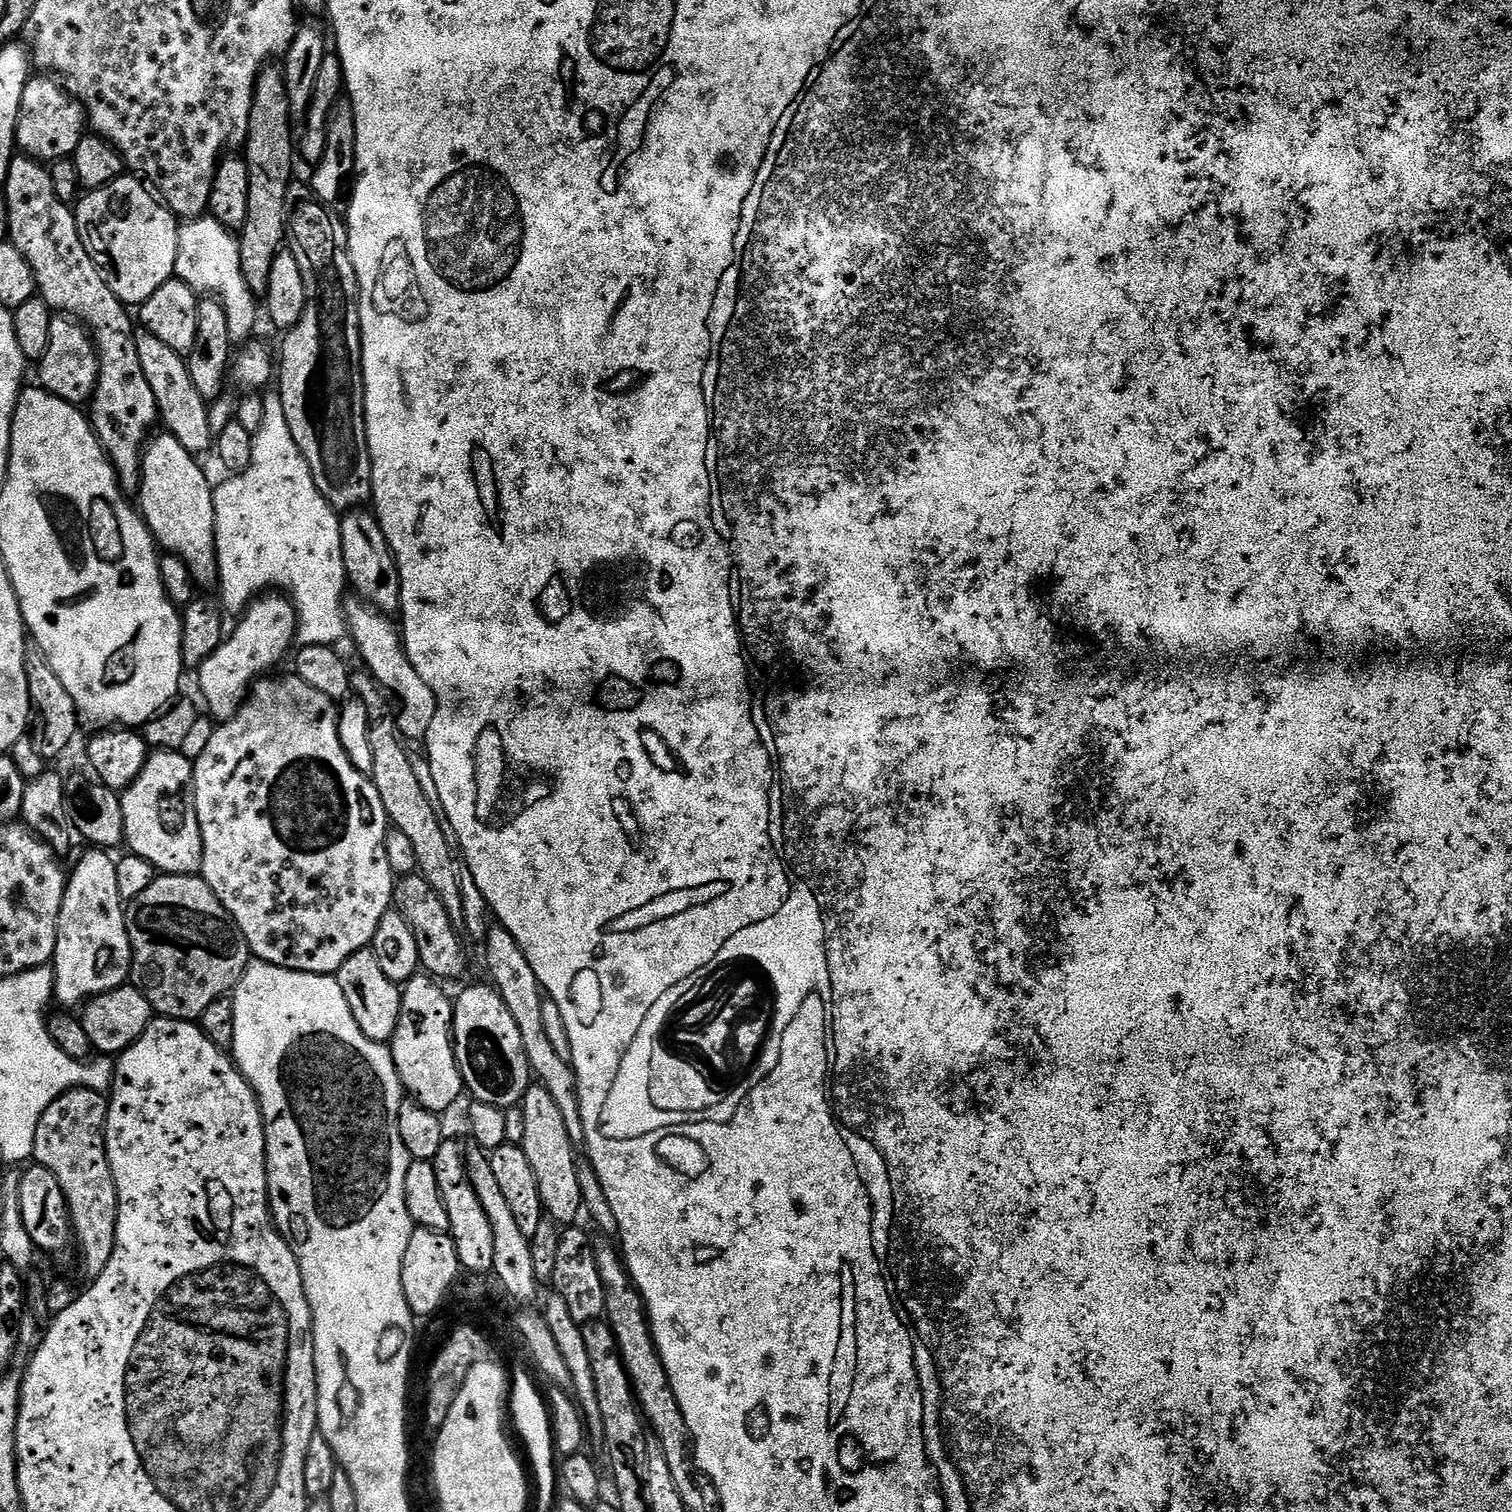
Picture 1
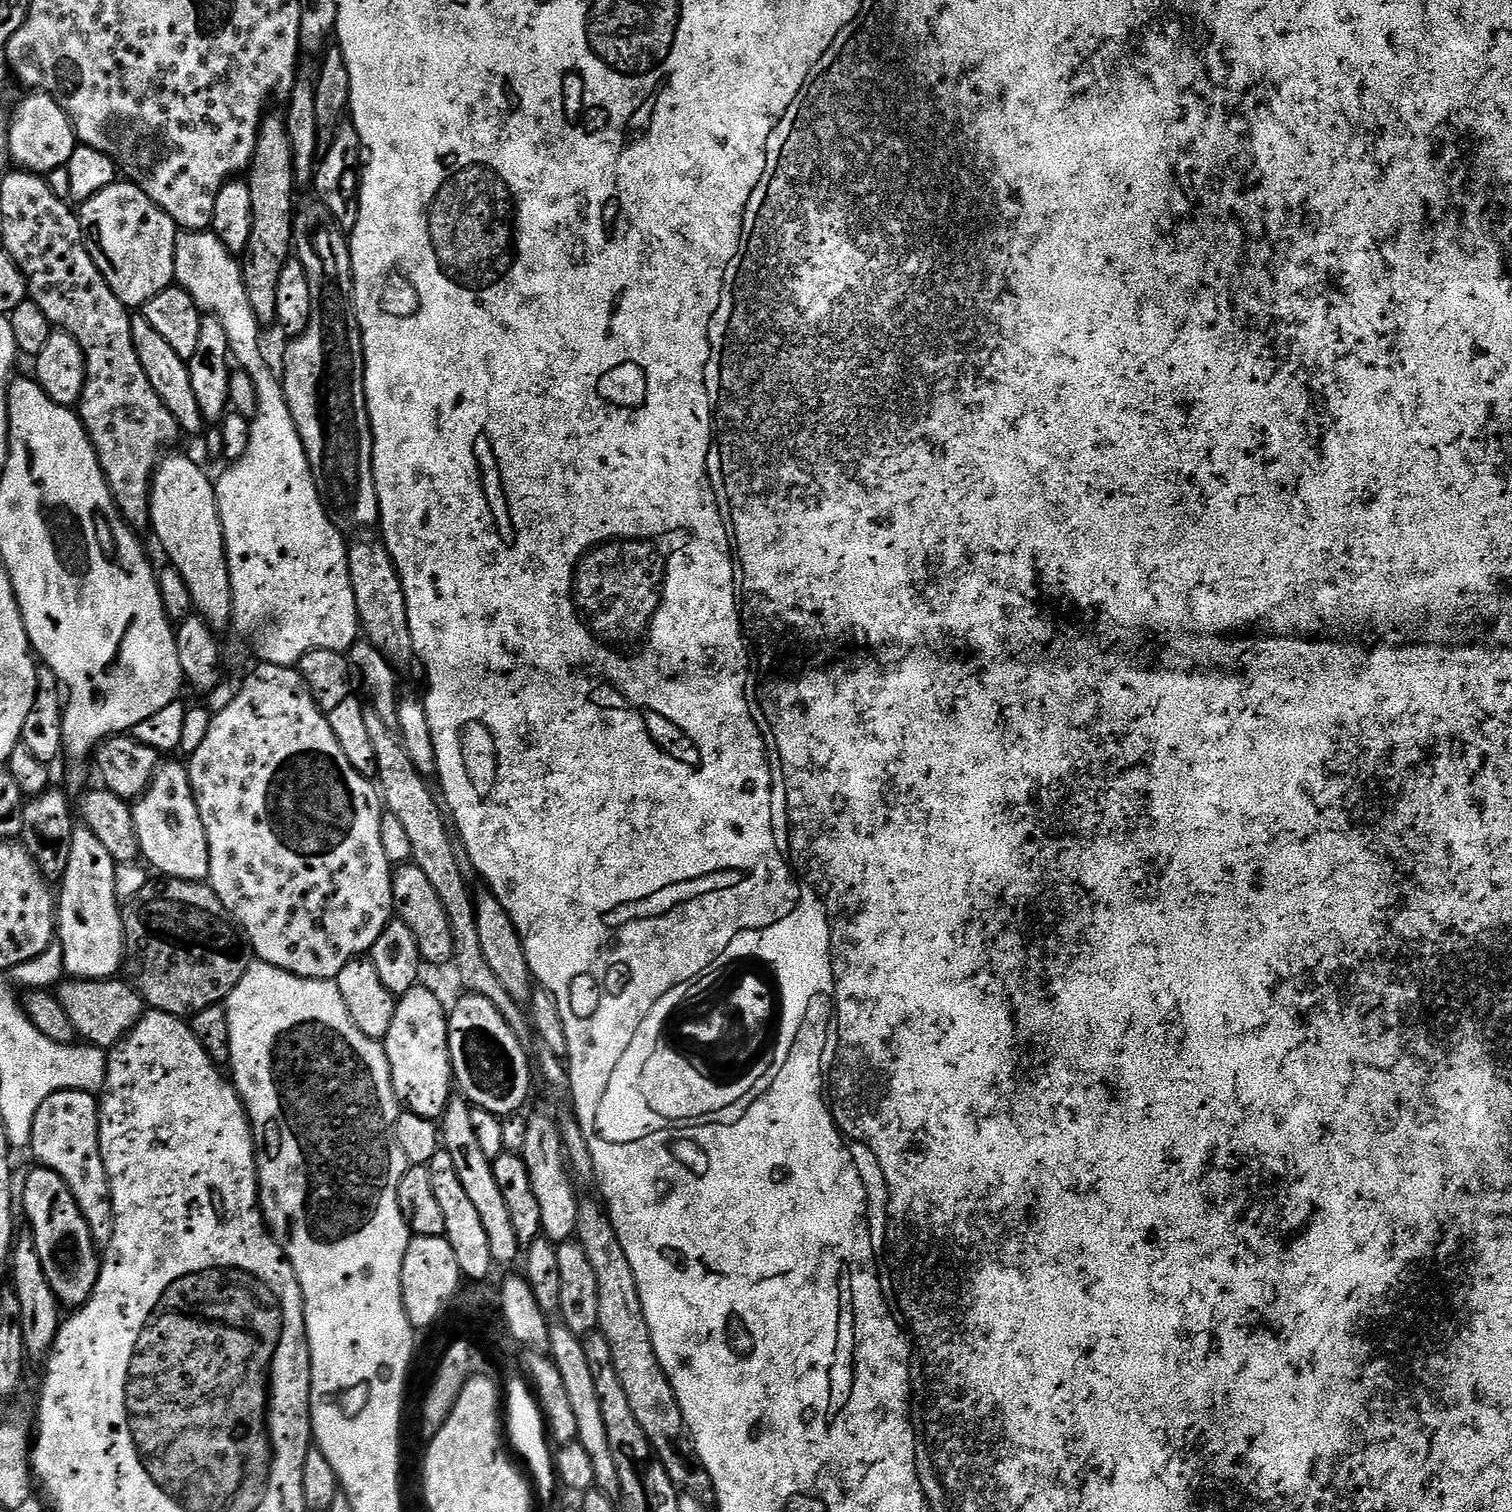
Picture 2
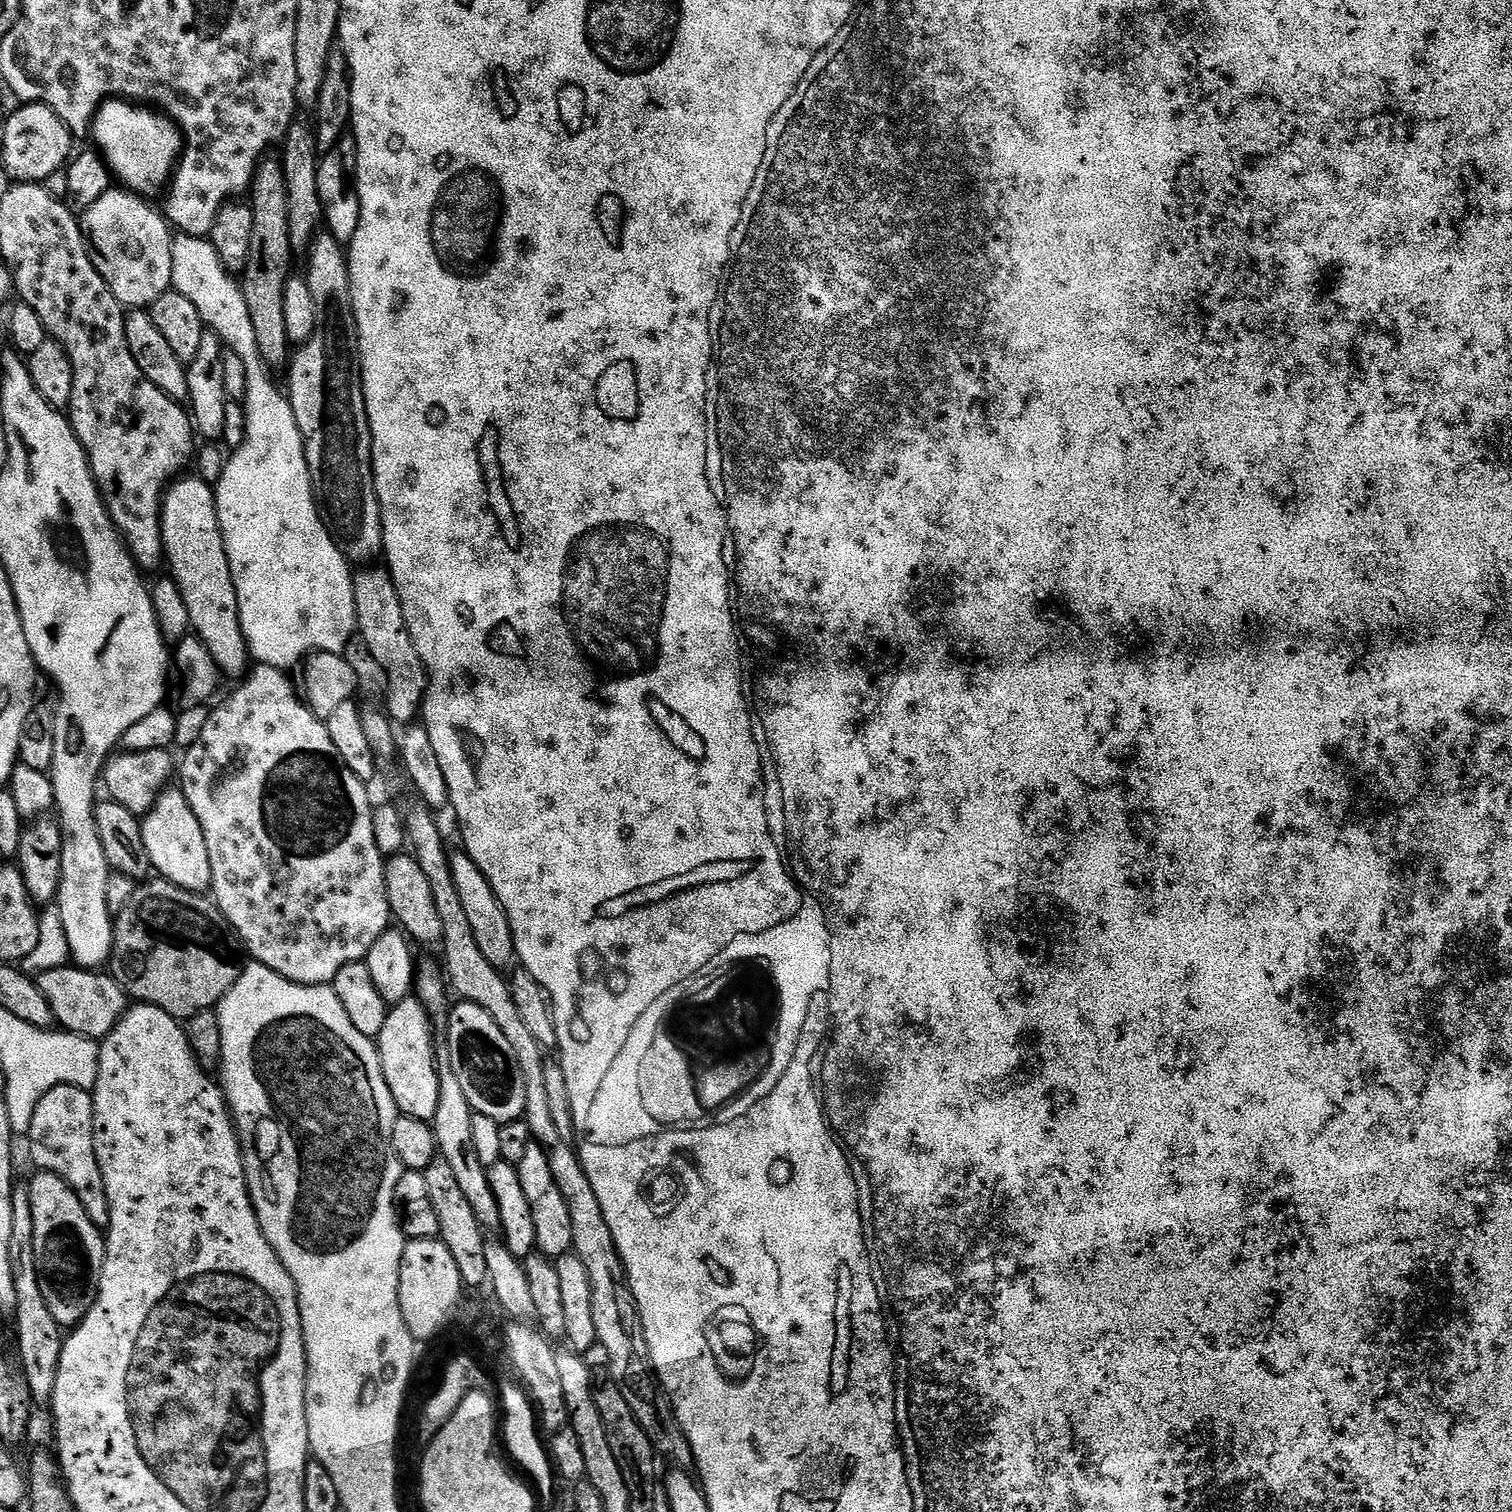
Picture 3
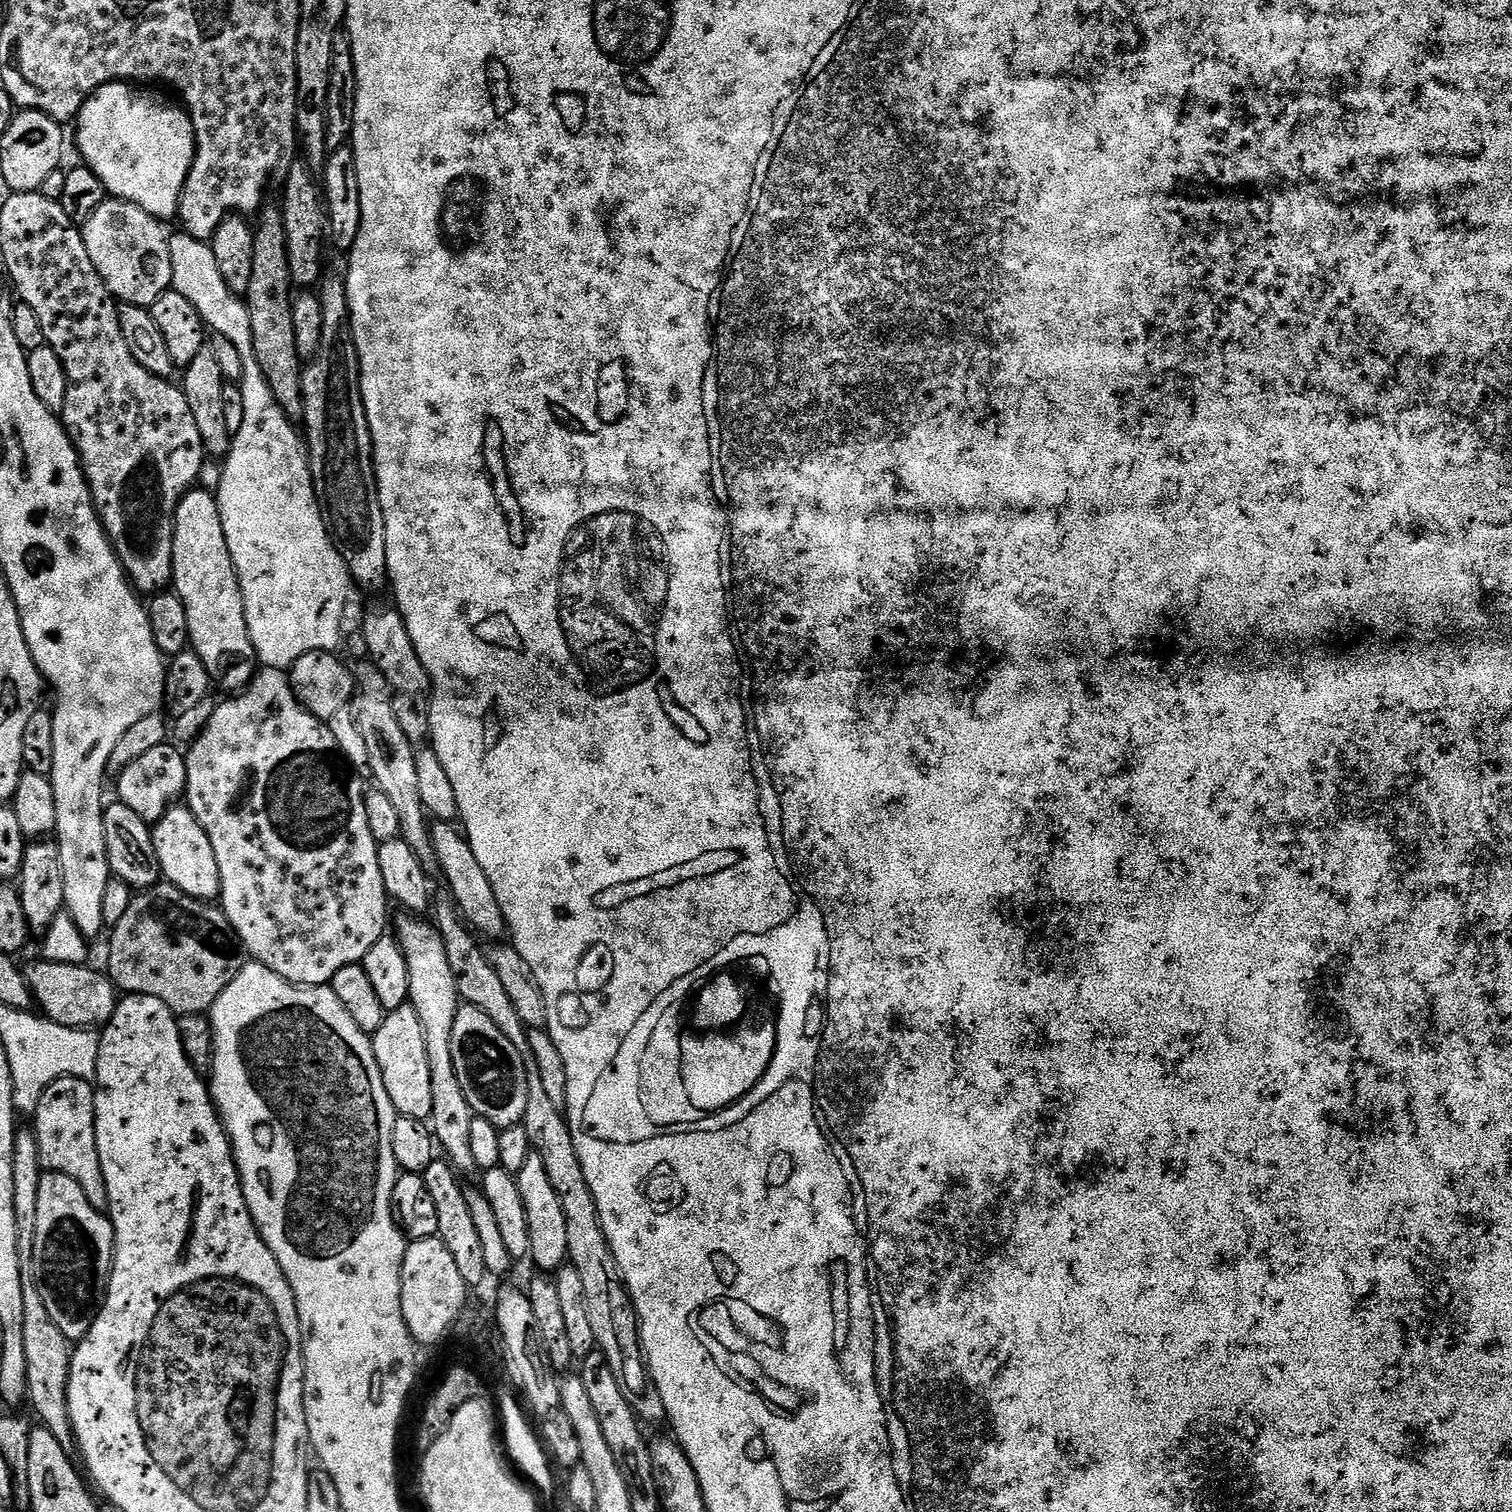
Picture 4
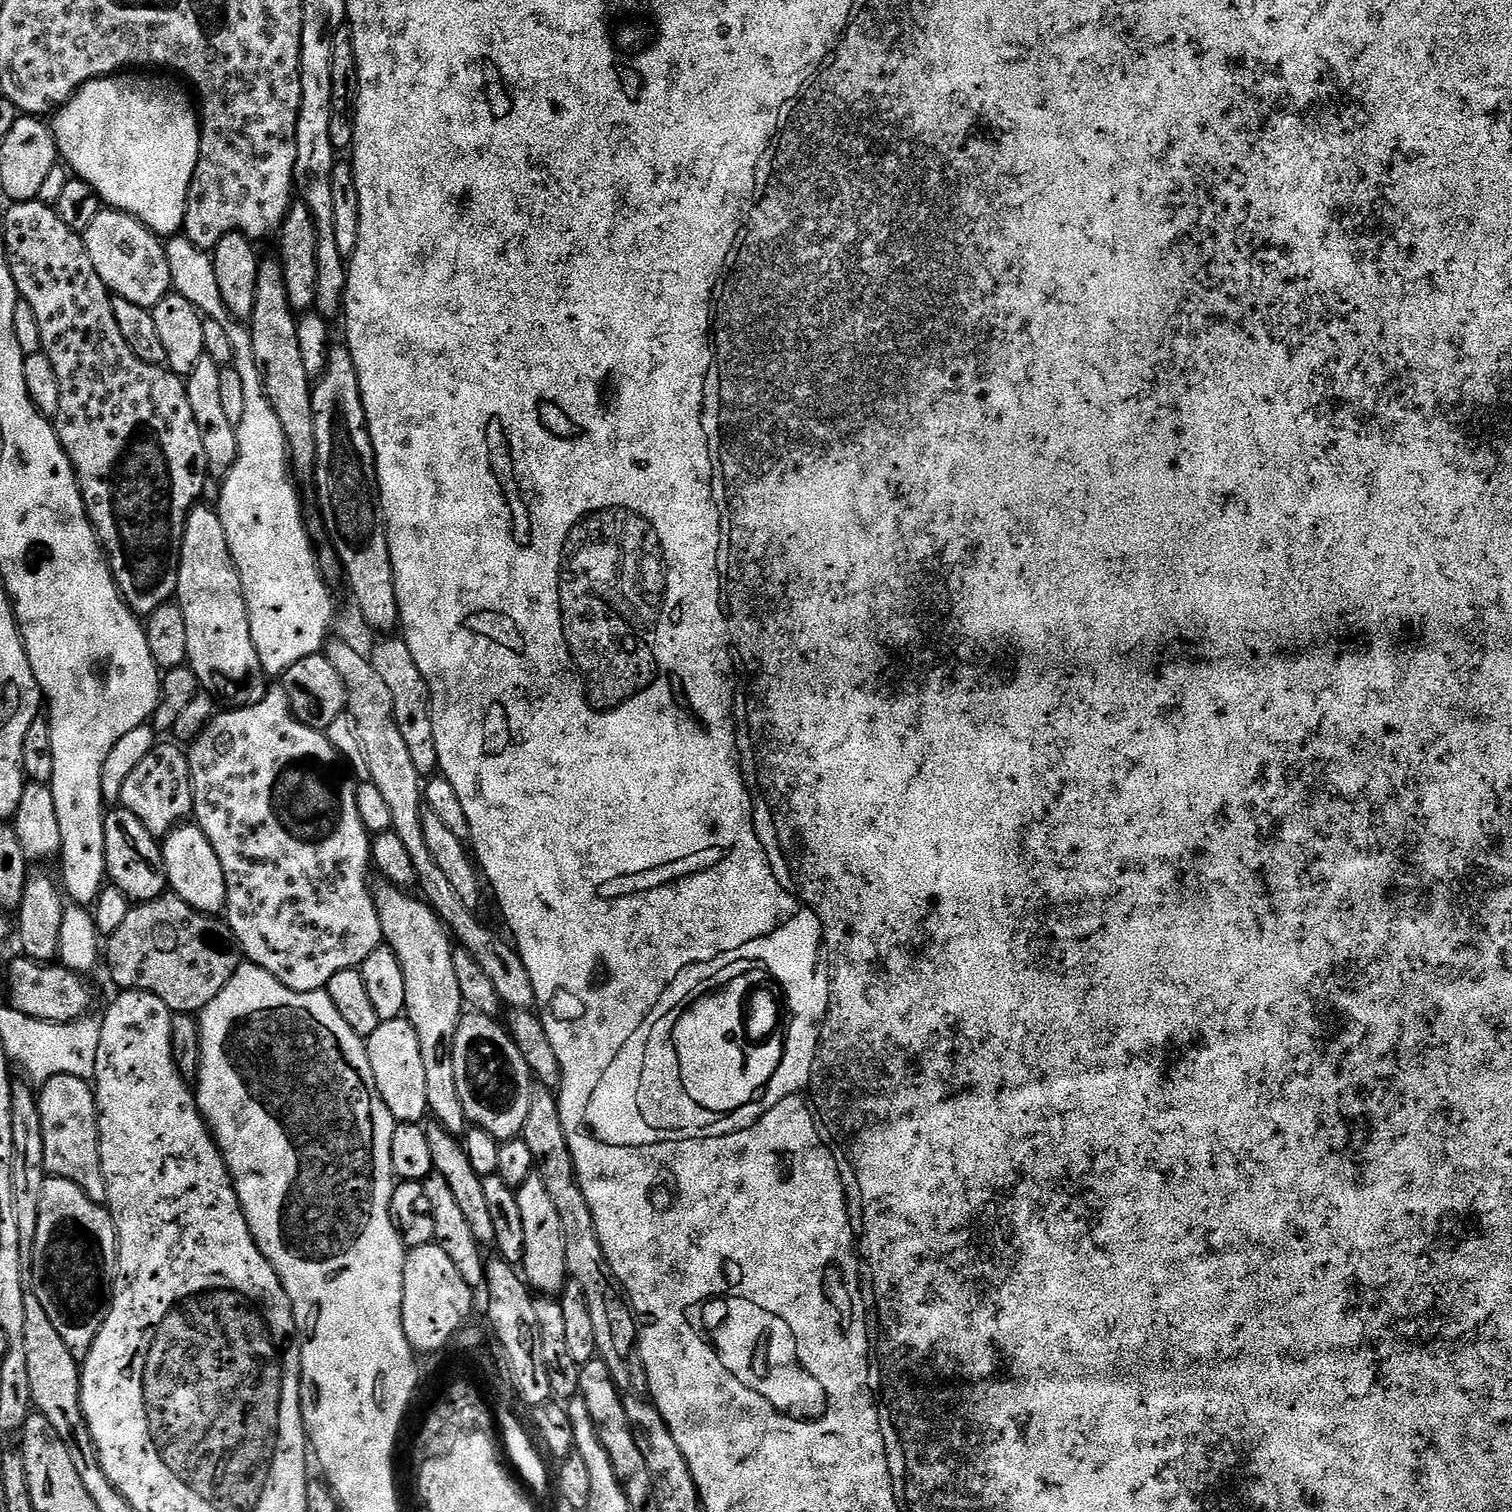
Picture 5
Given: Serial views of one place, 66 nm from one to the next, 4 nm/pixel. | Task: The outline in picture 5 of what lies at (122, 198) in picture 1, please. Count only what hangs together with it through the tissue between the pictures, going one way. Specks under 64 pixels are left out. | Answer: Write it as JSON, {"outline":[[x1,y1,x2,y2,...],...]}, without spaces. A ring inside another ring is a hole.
{"outline":[[101,210,98,218,90,222,90,226,83,233,84,248,90,254,90,262,94,262,94,270,98,270,98,278,108,291,126,298,126,302,134,302,134,306,142,306,151,310,158,301,167,296,172,288,172,275,170,266,166,262,164,244,161,237,149,230,140,220,136,220,130,214,115,210]]}

